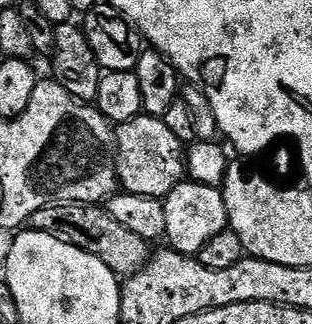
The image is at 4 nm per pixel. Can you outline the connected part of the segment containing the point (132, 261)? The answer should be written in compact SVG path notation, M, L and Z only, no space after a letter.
M48 204L43 210L31 214L28 227L35 232L58 236L83 249L87 254L99 258L119 278L128 278L138 272L151 255L150 241L139 238L139 234L127 230L120 222L111 218L108 207L96 204Z

